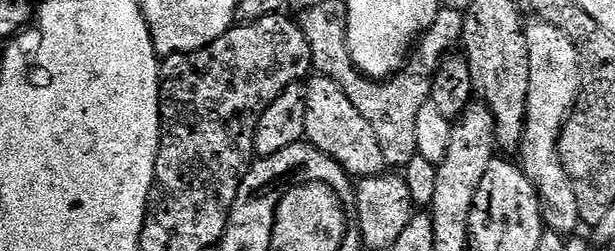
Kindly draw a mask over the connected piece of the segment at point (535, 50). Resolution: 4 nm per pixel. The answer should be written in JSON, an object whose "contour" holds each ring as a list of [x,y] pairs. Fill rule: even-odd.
{"contour":[[[539,19],[533,22],[524,30],[530,51],[530,83],[526,91],[524,138],[518,150],[518,164],[534,183],[540,197],[545,230],[572,235],[579,230],[576,228],[581,228],[582,222],[578,215],[578,195],[574,195],[574,185],[566,175],[566,167],[562,167],[560,136],[580,98],[583,75],[580,74],[579,53],[566,31]]]}

